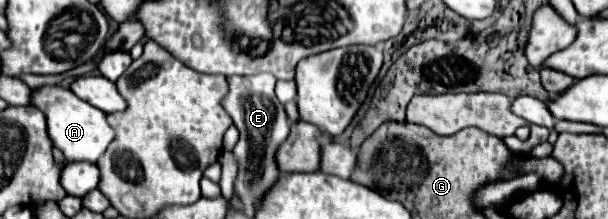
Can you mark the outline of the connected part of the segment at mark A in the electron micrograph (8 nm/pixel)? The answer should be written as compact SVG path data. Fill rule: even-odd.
M42 86L32 92L32 104L46 114L48 136L52 138L54 146L64 152L68 162L78 162L78 160L98 162L98 158L106 152L106 146L116 136L114 128L110 128L110 124L106 122L106 112L80 100L76 94L72 94L66 88Z

